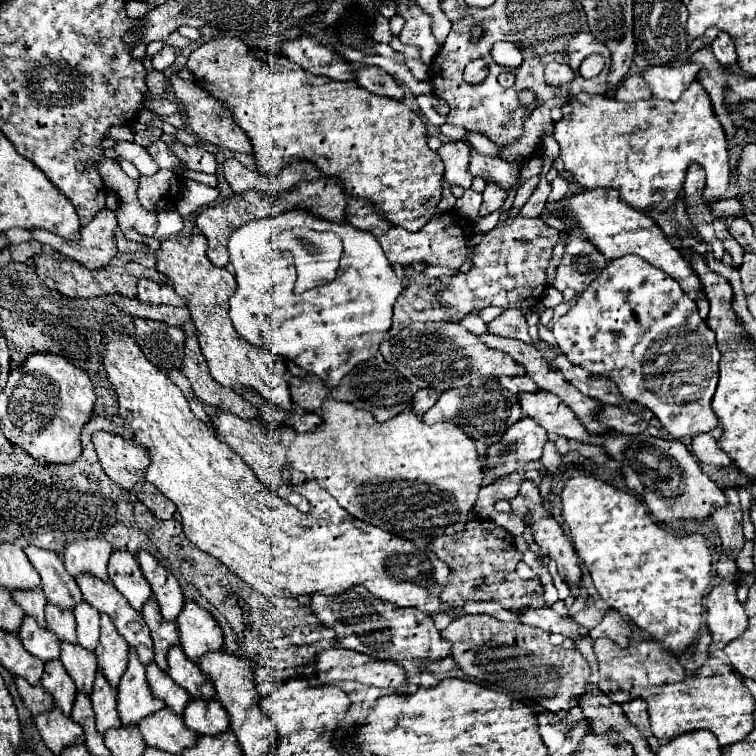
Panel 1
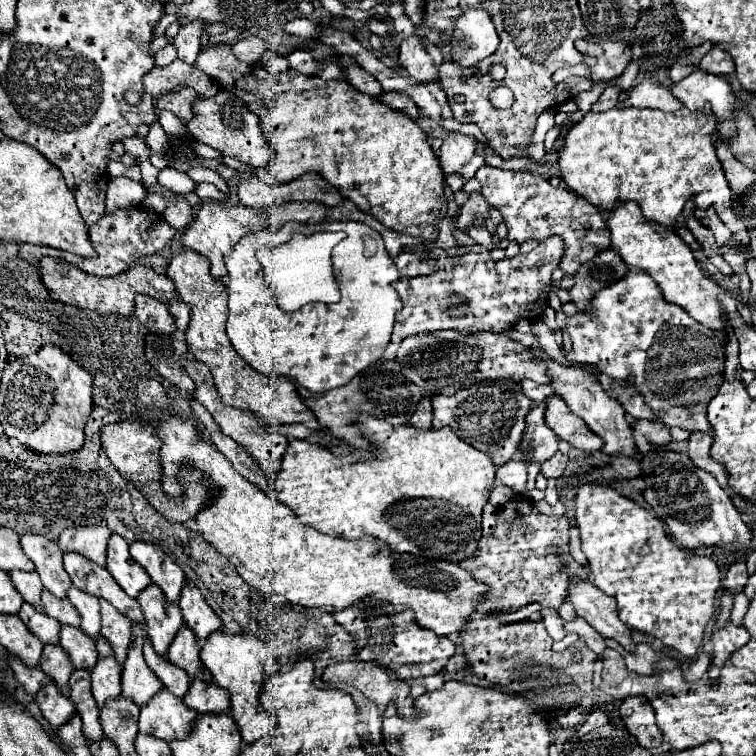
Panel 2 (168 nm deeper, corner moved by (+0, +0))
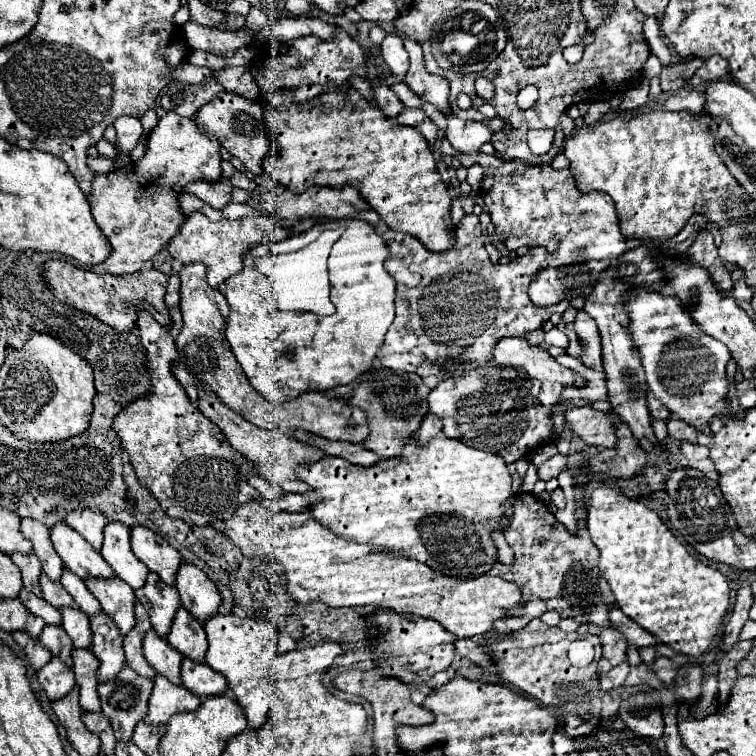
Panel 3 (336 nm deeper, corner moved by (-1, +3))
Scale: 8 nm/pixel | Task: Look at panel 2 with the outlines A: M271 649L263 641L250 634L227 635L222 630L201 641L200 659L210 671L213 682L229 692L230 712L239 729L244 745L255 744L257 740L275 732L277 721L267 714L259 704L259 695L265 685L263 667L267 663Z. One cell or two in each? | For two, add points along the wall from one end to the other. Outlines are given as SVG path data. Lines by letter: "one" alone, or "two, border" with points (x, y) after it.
A: one

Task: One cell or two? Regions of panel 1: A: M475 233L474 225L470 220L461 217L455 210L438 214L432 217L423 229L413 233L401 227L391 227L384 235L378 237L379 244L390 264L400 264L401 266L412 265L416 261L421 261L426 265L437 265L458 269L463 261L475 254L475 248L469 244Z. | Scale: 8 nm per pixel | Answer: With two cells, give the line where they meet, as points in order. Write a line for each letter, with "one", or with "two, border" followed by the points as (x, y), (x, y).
A: one

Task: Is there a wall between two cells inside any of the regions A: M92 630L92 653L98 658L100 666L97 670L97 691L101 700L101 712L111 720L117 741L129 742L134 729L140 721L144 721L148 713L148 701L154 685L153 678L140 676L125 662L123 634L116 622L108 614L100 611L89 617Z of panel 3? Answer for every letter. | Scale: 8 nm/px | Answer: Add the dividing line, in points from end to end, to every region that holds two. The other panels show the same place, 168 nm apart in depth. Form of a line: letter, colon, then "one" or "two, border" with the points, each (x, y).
A: two, border (124, 660), (114, 678), (99, 683)

